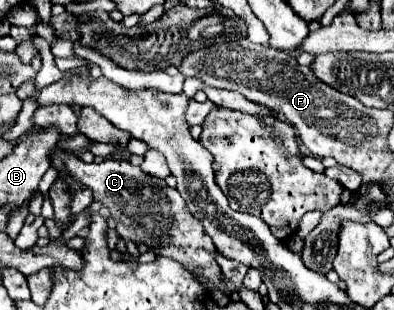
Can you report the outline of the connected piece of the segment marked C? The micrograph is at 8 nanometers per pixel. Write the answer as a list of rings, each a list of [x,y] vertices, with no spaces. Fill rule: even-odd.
[[[56,149],[50,155],[50,165],[58,173],[64,171],[66,183],[80,183],[92,189],[94,201],[110,209],[110,215],[116,221],[116,231],[124,241],[130,239],[134,243],[148,245],[156,255],[170,257],[182,263],[182,267],[186,267],[196,277],[208,279],[212,287],[226,285],[226,281],[222,279],[222,271],[216,263],[216,247],[212,239],[204,233],[202,223],[190,215],[180,193],[168,187],[164,179],[146,175],[140,167],[134,167],[128,161],[106,159],[102,163],[88,165],[74,153],[62,149]]]

